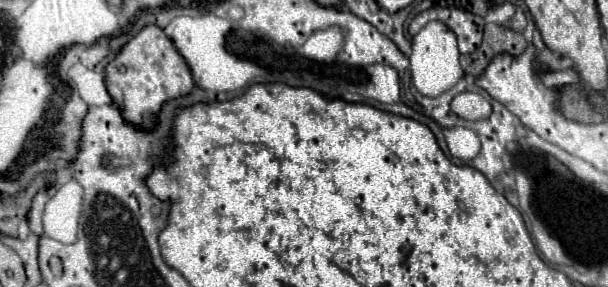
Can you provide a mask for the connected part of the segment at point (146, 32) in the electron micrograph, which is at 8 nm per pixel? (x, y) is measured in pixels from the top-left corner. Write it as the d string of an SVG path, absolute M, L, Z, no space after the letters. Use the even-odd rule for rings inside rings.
M156 25L144 27L106 67L106 85L112 101L118 105L124 121L140 131L152 131L156 127L156 117L162 105L170 99L188 95L194 89L192 79L194 77L184 57L176 53L172 41Z

